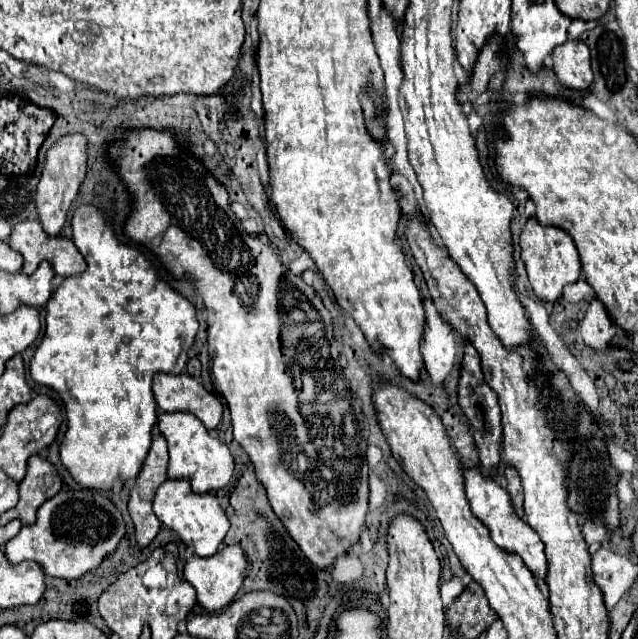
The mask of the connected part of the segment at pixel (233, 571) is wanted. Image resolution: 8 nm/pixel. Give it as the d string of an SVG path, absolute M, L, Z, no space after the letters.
M223 547L219 549L213 557L199 557L193 555L187 563L185 563L185 571L183 571L185 579L195 587L197 591L197 601L205 611L219 611L223 607L227 607L233 597L237 595L243 579L247 577L247 559L245 559L245 551L241 551L241 547Z

